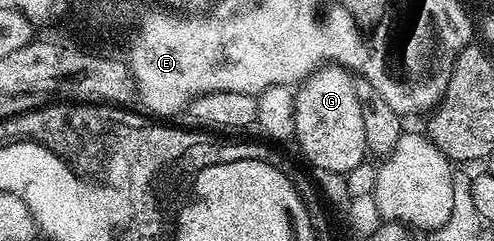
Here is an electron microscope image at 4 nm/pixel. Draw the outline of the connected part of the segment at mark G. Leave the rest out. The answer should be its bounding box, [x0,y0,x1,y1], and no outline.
[294,64,368,175]

